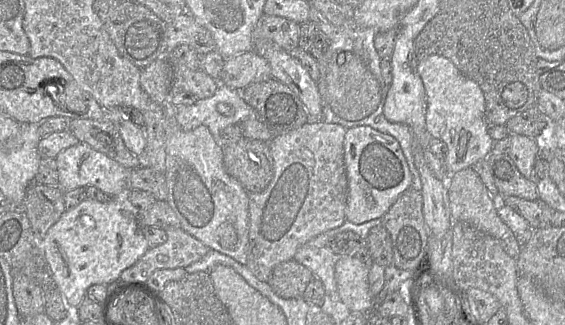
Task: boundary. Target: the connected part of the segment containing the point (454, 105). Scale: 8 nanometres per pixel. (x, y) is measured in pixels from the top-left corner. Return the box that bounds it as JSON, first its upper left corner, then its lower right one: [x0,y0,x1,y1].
[418,55,495,176]

